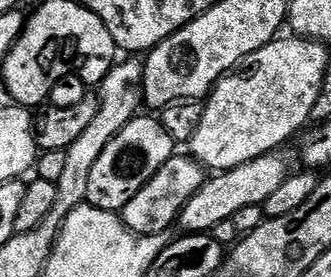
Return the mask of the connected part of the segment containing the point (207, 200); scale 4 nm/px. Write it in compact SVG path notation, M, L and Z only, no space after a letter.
M277 151L265 153L262 157L251 159L239 167L210 176L183 207L179 218L180 232L185 235L208 234L215 227L215 223L233 220L235 211L240 211L242 207L264 206L265 201L271 199L271 194L290 176L291 168L289 169L288 163L281 155Z

